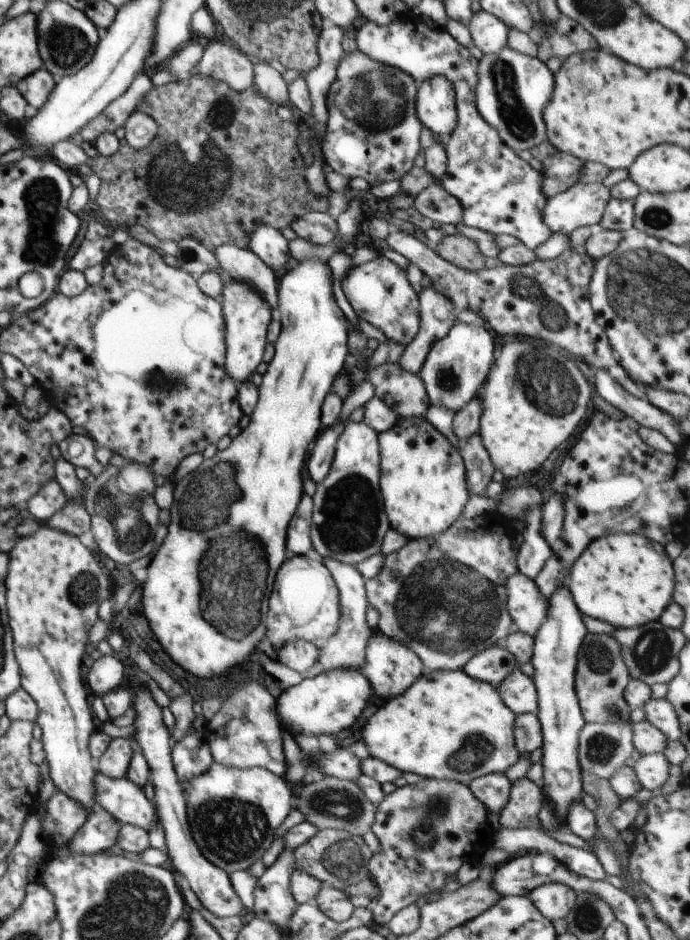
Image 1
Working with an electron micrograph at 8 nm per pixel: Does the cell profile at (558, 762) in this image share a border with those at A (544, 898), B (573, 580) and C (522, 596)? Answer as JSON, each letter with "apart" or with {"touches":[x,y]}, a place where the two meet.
{"A":"apart","B":{"touches":[573,599]},"C":{"touches":[545,619]}}

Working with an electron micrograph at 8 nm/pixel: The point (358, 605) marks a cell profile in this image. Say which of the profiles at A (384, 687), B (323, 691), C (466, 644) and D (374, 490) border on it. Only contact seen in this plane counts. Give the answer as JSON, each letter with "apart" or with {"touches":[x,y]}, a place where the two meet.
{"A":{"touches":[365,649]},"B":{"touches":[339,668]},"C":{"touches":[365,592]},"D":{"touches":[338,561]}}

